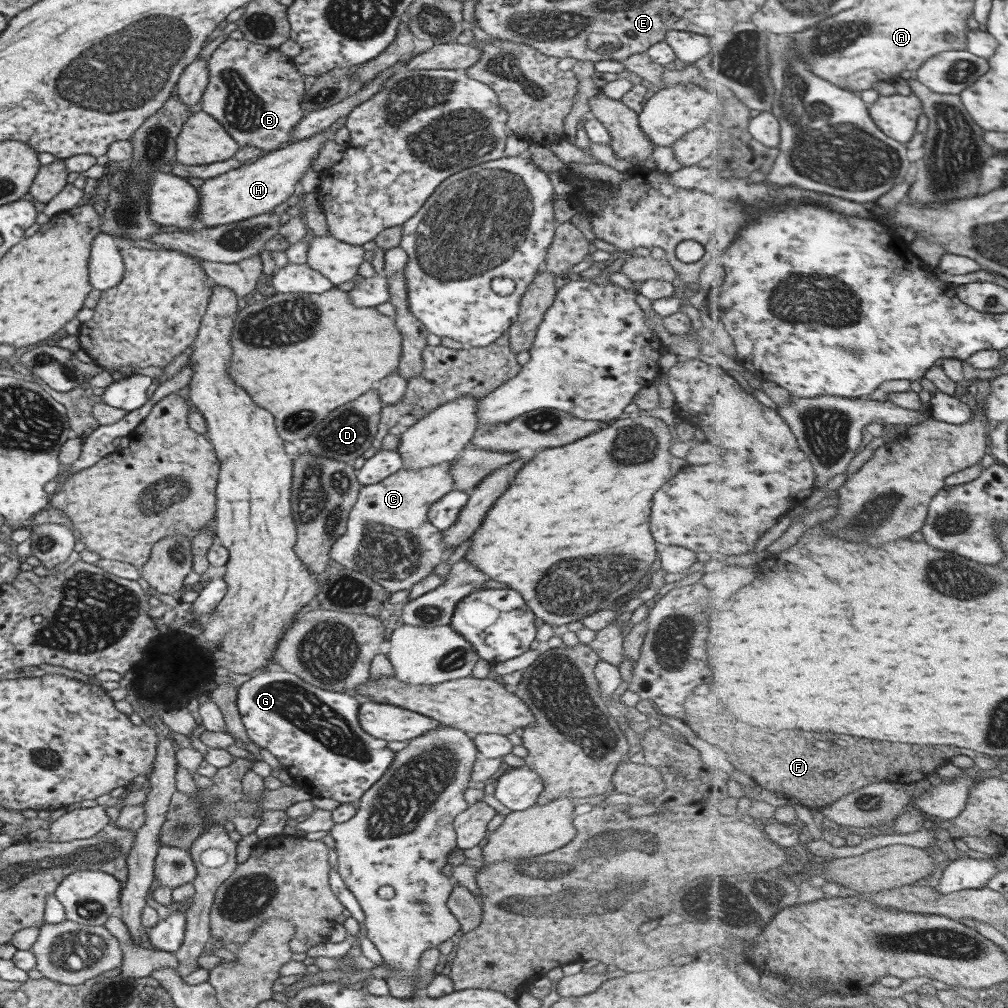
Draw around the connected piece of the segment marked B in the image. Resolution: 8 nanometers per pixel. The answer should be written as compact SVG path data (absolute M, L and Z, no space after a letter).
M228 38L213 51L207 63L209 79L198 107L200 110L213 116L241 146L255 146L270 153L293 142L294 127L305 117L306 112L301 105L305 94L304 79L292 59L282 56L274 47Z

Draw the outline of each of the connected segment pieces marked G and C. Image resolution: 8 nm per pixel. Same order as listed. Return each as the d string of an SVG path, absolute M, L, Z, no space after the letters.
M271 667L270 670L262 672L260 675L253 676L244 682L237 691L237 708L241 717L241 722L246 729L247 736L250 742L256 744L258 747L267 749L276 759L279 760L286 769L285 771L294 777L296 782L300 782L304 791L308 791L311 795L316 797L332 798L338 800L341 804L345 802L358 803L361 796L371 787L375 782L380 780L380 777L388 770L388 767L394 762L394 752L388 749L387 742L378 738L372 738L370 734L366 734L364 729L358 722L358 709L360 709L359 699L352 693L336 693L335 691L328 691L320 689L319 687L312 686L308 682L302 681L298 676L288 673L279 667Z
M452 461L435 464L418 471L402 468L376 484L363 485L359 490L357 501L349 512L346 532L331 546L329 554L331 561L365 574L389 593L410 590L417 582L434 573L434 568L446 556L447 544L443 541L441 531L428 522L427 514L432 503L455 488L454 479L450 475L451 464Z

